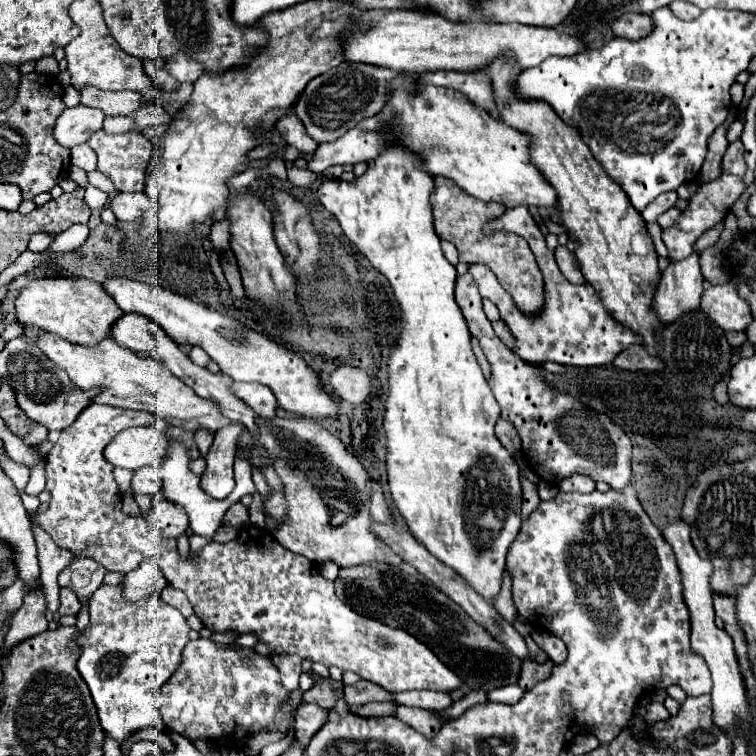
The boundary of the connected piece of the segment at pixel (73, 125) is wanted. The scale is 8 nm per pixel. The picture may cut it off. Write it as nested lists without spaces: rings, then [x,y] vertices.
[[[75,106],[75,108],[65,108],[65,112],[57,118],[53,136],[59,144],[73,148],[77,144],[87,142],[87,138],[101,128],[103,124],[103,112],[99,108],[89,108],[89,106]]]

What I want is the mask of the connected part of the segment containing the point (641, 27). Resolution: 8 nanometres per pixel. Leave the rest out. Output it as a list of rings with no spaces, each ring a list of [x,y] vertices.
[[[629,12],[629,14],[619,16],[613,22],[611,28],[613,28],[615,36],[629,38],[629,40],[639,40],[639,38],[643,38],[643,36],[649,34],[649,30],[653,28],[653,20],[651,20],[651,16]]]

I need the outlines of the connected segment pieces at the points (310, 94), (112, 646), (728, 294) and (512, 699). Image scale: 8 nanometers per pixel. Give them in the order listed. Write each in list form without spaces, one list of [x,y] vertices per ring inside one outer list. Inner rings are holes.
[[[341,62],[339,66],[327,70],[325,74],[317,76],[307,84],[303,96],[295,102],[293,112],[305,124],[307,134],[317,142],[333,142],[343,136],[349,128],[353,128],[359,120],[377,114],[383,104],[387,102],[385,92],[389,90],[389,80],[395,78],[399,72],[371,66],[371,64],[357,64],[357,62]]]
[[[101,584],[89,596],[89,626],[81,638],[77,670],[87,682],[97,706],[101,728],[117,742],[139,728],[163,730],[157,710],[159,688],[175,674],[181,652],[189,642],[189,624],[183,614],[153,594],[135,604],[123,600],[123,586]]]
[[[733,280],[727,286],[711,286],[703,292],[701,308],[723,328],[723,330],[745,330],[753,320],[749,304],[735,292]]]
[[[509,684],[503,688],[495,688],[491,694],[487,694],[491,702],[501,702],[501,704],[517,704],[523,698],[523,690],[517,684]]]

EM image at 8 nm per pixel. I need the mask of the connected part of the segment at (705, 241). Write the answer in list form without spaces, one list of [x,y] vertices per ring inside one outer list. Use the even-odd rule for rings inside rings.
[[[721,222],[719,226],[715,226],[715,228],[711,228],[709,232],[703,232],[701,236],[699,236],[699,240],[695,242],[695,246],[693,246],[693,250],[699,254],[699,252],[703,252],[705,248],[709,248],[709,246],[713,246],[717,240],[719,240],[719,236],[721,236],[721,232],[723,232],[723,228],[725,228],[725,224]]]

